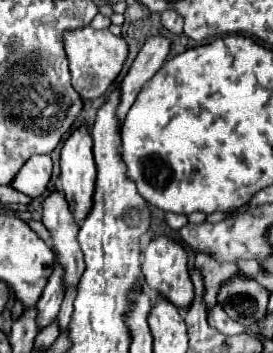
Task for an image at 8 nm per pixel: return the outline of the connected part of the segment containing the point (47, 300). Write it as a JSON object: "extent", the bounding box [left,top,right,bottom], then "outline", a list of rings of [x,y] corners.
{"extent":[36,258,64,328],"outline":[[[54,258],[54,272],[44,288],[44,294],[40,296],[36,308],[40,312],[40,328],[48,326],[52,320],[56,320],[62,298],[64,298],[64,268],[58,264],[58,258]]]}

